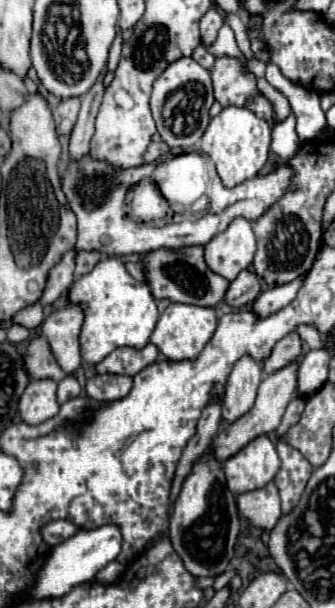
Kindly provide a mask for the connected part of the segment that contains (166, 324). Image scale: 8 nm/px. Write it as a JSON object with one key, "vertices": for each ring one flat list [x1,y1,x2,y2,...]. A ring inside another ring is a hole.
{"vertices":[[171,303,159,317,155,331,151,335,151,343,157,345,157,349,171,361,183,361,183,359,195,359,199,351,207,345,211,335,217,327,217,315,213,307,197,307,197,305,183,305,183,303]]}

